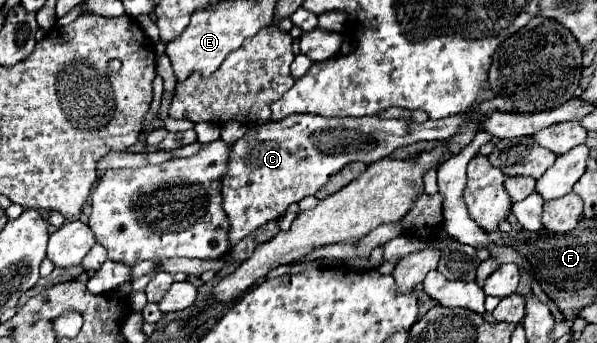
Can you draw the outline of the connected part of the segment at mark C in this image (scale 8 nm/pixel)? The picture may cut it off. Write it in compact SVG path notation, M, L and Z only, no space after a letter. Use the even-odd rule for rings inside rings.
M290 114L282 120L250 128L244 138L234 142L228 174L222 178L224 210L230 220L230 244L238 244L268 220L278 220L292 202L314 196L346 164L354 160L372 164L386 158L392 150L418 140L450 140L458 130L468 126L468 120L466 114L426 120L424 124L412 118L322 118L314 114Z

